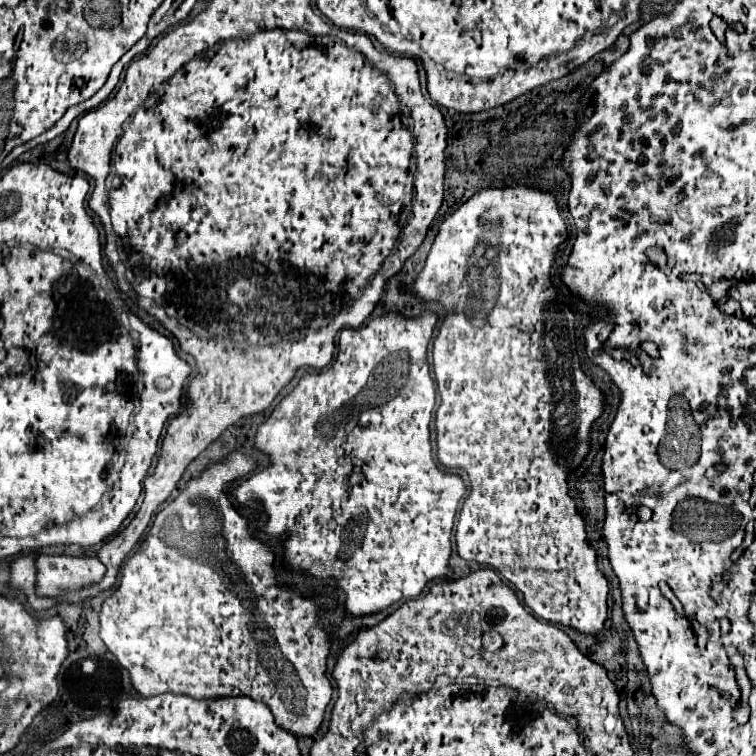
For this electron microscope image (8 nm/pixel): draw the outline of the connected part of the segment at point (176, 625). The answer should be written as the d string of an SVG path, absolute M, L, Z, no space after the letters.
M233 453L217 465L209 465L201 477L191 479L179 497L157 513L141 547L125 563L119 587L103 603L99 615L101 639L117 661L127 667L133 687L143 697L161 693L189 695L193 699L245 695L265 703L273 711L275 723L285 731L315 735L331 701L331 685L325 677L329 637L317 625L317 609L319 603L333 607L335 595L311 599L283 585L271 567L271 551L253 537L247 519L231 507L229 497L221 495L227 485L253 471L253 467L251 459Z

